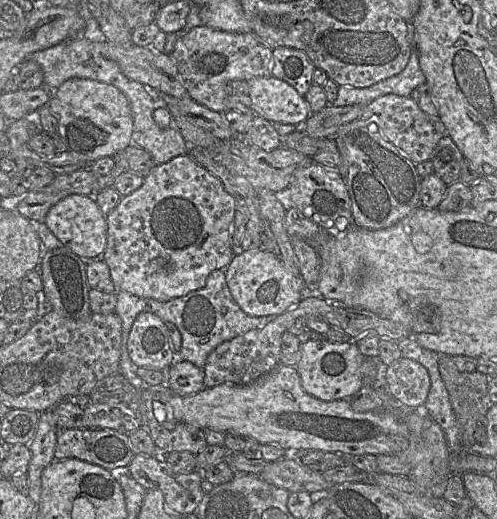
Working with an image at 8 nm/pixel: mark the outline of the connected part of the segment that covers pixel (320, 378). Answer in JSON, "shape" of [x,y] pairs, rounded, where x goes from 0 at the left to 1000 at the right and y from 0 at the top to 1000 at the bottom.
{"shape":[[[658,653],[620,655],[604,661],[604,692],[594,705],[612,753],[648,773],[700,769],[718,757],[728,742],[726,699],[730,684],[714,659],[670,661]]]}

